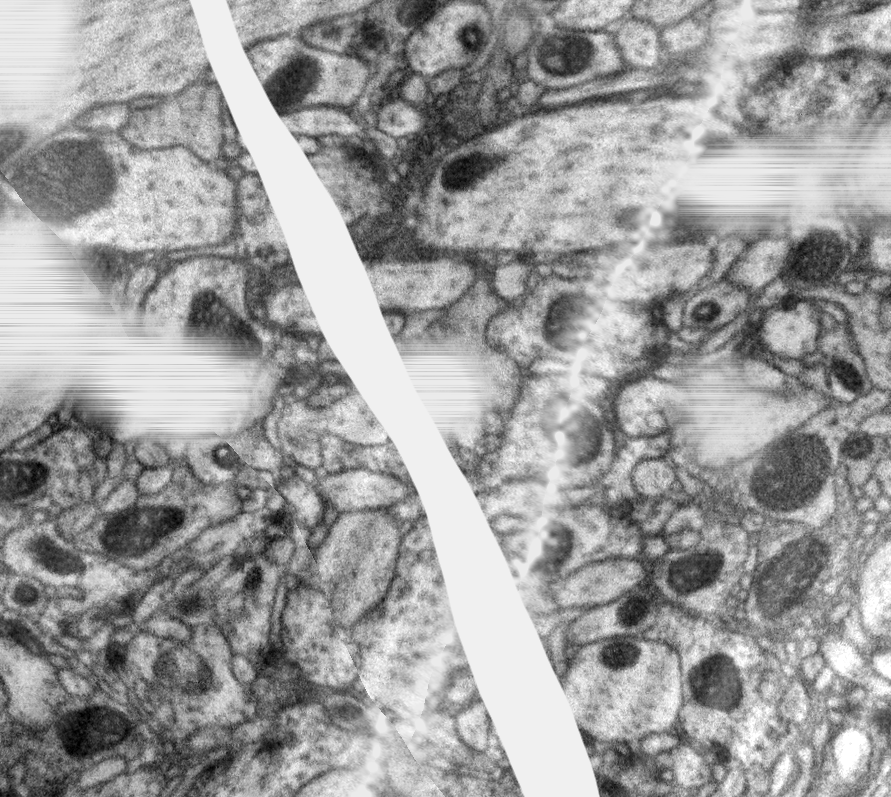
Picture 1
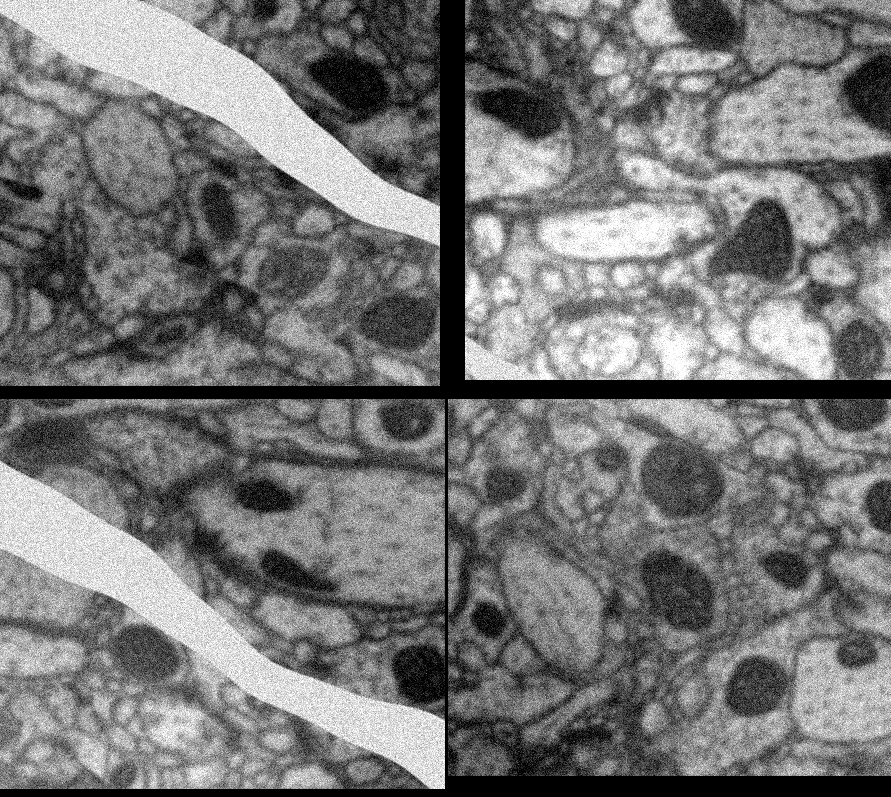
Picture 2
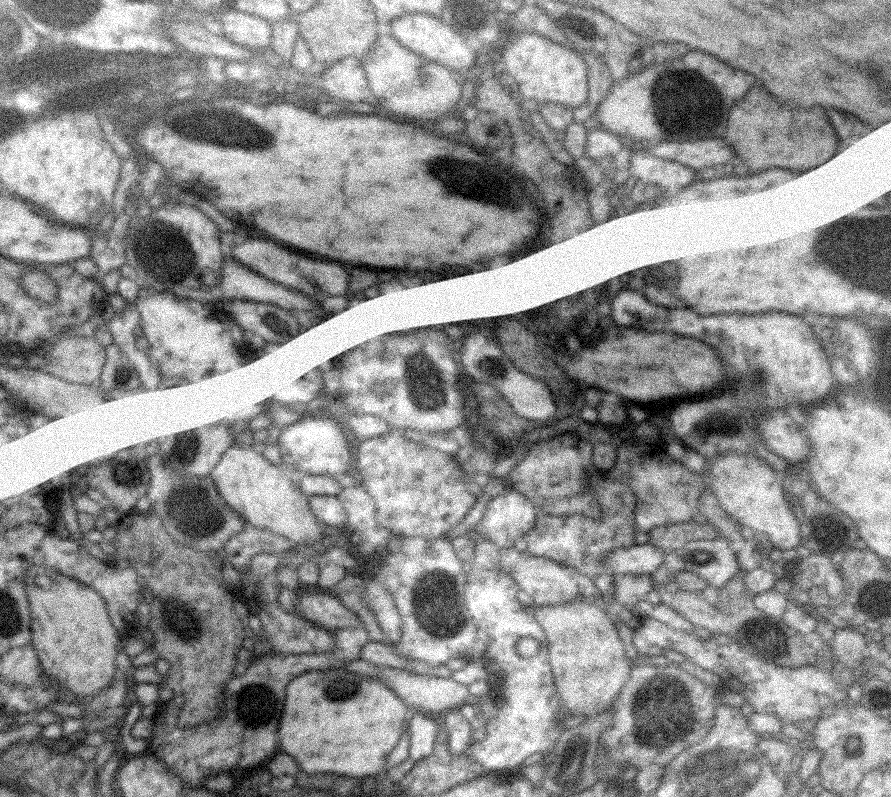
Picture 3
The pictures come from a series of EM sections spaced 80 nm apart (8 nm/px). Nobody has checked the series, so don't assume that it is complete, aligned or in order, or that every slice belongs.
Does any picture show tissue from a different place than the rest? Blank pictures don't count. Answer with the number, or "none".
none

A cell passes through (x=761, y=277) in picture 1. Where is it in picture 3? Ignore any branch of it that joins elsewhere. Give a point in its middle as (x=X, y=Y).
(x=238, y=283)

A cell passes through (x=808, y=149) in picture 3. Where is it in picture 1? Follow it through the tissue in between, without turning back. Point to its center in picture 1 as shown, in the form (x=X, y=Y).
(x=193, y=119)

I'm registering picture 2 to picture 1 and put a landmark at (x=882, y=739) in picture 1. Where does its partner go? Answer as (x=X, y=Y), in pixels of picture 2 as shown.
(x=572, y=761)

